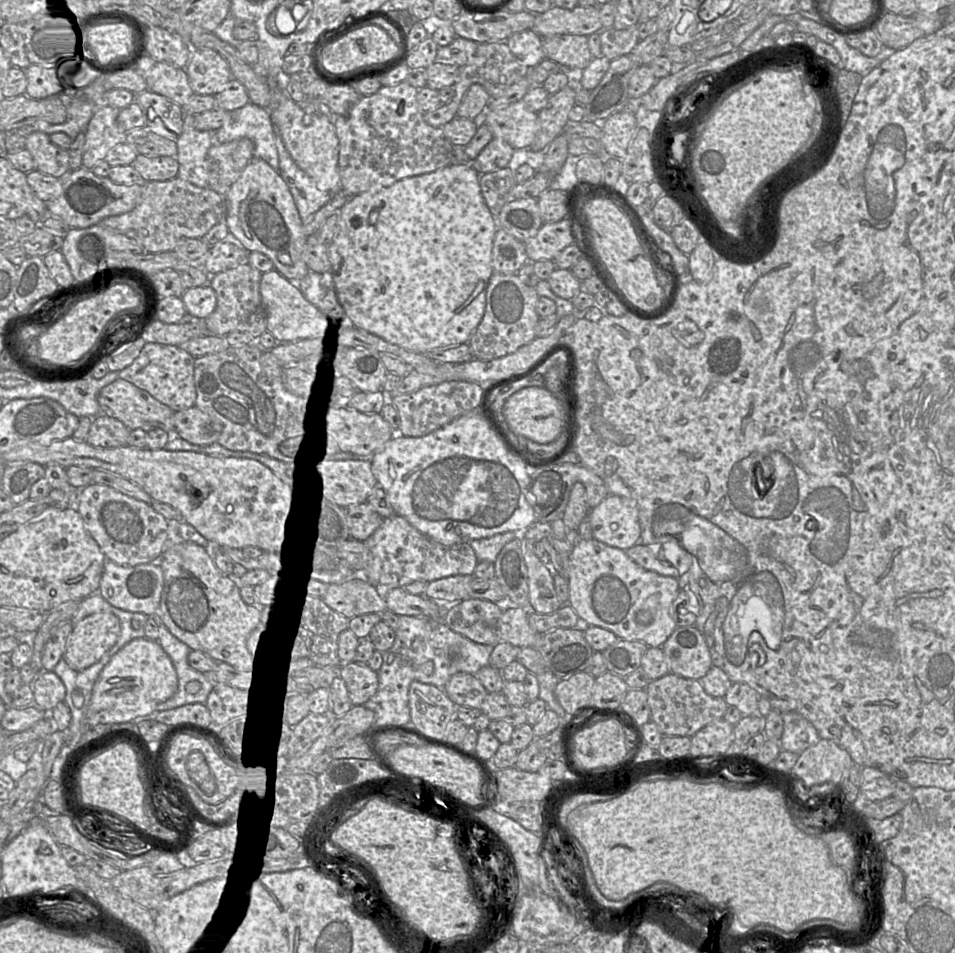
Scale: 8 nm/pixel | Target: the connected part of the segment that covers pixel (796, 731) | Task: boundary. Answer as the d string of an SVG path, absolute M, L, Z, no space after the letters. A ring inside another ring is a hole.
M784 712L783 733L779 741L782 750L801 754L821 739L815 727L796 712Z

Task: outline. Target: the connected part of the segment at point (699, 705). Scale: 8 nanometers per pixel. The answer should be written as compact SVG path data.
M673 673L651 680L645 689L651 711L651 721L664 736L692 737L706 725L723 719L728 704L723 698L707 694L699 680L686 679Z

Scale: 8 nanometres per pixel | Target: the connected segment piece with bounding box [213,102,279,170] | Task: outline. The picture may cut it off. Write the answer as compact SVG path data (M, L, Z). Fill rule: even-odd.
M251 102L229 111L227 121L214 133L214 143L226 143L248 138L254 144L254 158L262 159L278 170L276 128L271 112Z

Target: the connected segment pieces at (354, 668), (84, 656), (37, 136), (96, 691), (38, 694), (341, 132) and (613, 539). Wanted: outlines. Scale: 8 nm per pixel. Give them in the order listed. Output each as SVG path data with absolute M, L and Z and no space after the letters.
M350 662L340 665L339 677L345 682L353 706L364 705L377 691L377 672L366 664Z
M111 612L93 613L78 621L67 638L63 658L75 670L84 670L113 647L121 632L119 618Z
M39 131L29 134L25 148L32 155L38 171L59 179L71 171L68 150L52 143L48 134Z
M137 638L122 647L102 669L92 690L90 714L114 706L165 702L178 690L178 676L172 660L157 640Z
M43 671L32 683L34 704L37 708L51 712L51 710L60 702L64 701L66 688L62 680L53 671Z
M406 81L396 86L382 86L375 94L362 96L346 114L333 117L339 140L341 192L348 197L388 187L402 179L430 173L453 163L453 144L445 137L441 127L425 122L425 112L417 103L417 92L418 89Z
M609 494L589 511L588 520L597 541L624 551L639 544L638 508L631 499Z

